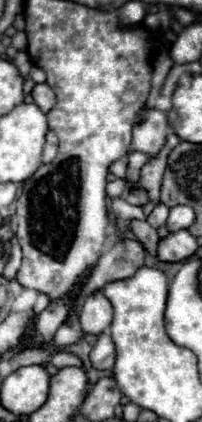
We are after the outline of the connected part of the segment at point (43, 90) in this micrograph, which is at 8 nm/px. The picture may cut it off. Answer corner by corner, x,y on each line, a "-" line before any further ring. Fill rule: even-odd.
36,84
32,88
32,98
34,98
34,104
40,106
40,110
46,114
48,110
52,110
52,106
56,104
56,96
52,92
52,88
48,84

